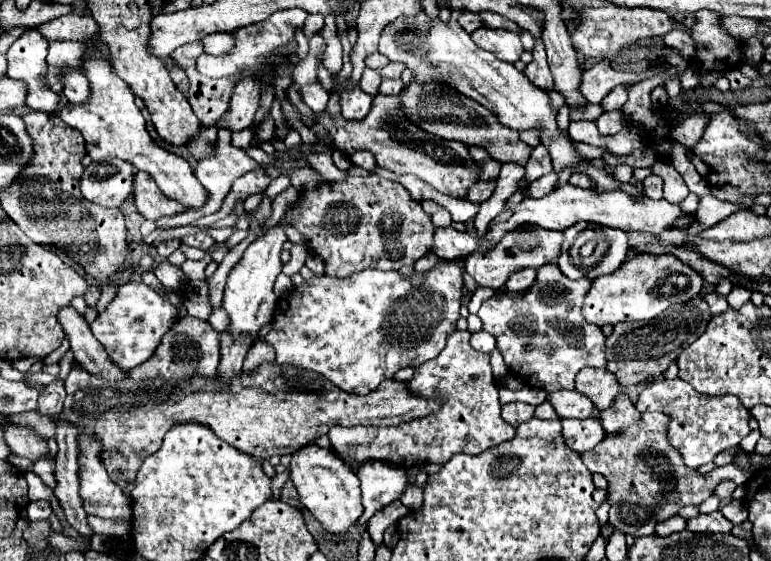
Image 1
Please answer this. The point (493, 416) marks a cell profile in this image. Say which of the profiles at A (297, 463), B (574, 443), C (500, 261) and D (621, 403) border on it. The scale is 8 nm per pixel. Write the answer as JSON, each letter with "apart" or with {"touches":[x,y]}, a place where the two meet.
{"A":{"touches":[341,459]},"B":"apart","C":"apart","D":"apart"}

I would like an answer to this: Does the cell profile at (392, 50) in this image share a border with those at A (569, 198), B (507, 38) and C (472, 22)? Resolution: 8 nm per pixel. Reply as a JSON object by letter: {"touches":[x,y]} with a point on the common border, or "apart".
{"A":{"touches":[615,189]},"B":{"touches":[489,51]},"C":{"touches":[460,25]}}

